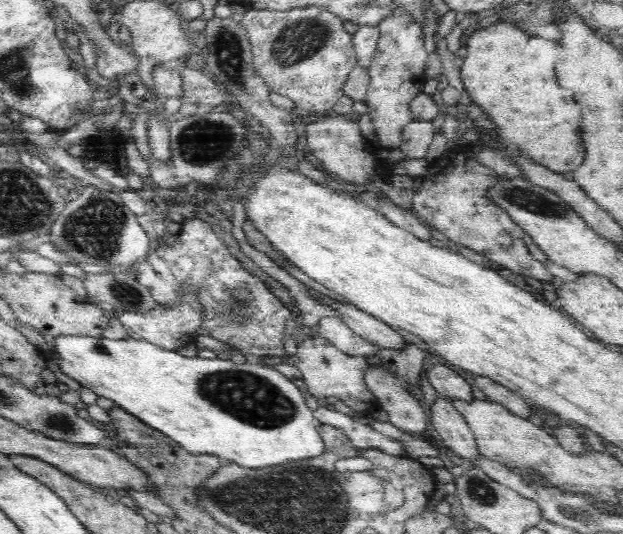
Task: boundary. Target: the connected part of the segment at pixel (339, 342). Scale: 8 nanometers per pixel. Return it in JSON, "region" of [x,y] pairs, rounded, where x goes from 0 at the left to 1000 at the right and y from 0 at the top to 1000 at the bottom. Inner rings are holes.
{"region":[[[543,592],[517,596],[504,620],[552,663],[587,669],[610,657],[605,644],[575,629],[565,612]]]}

